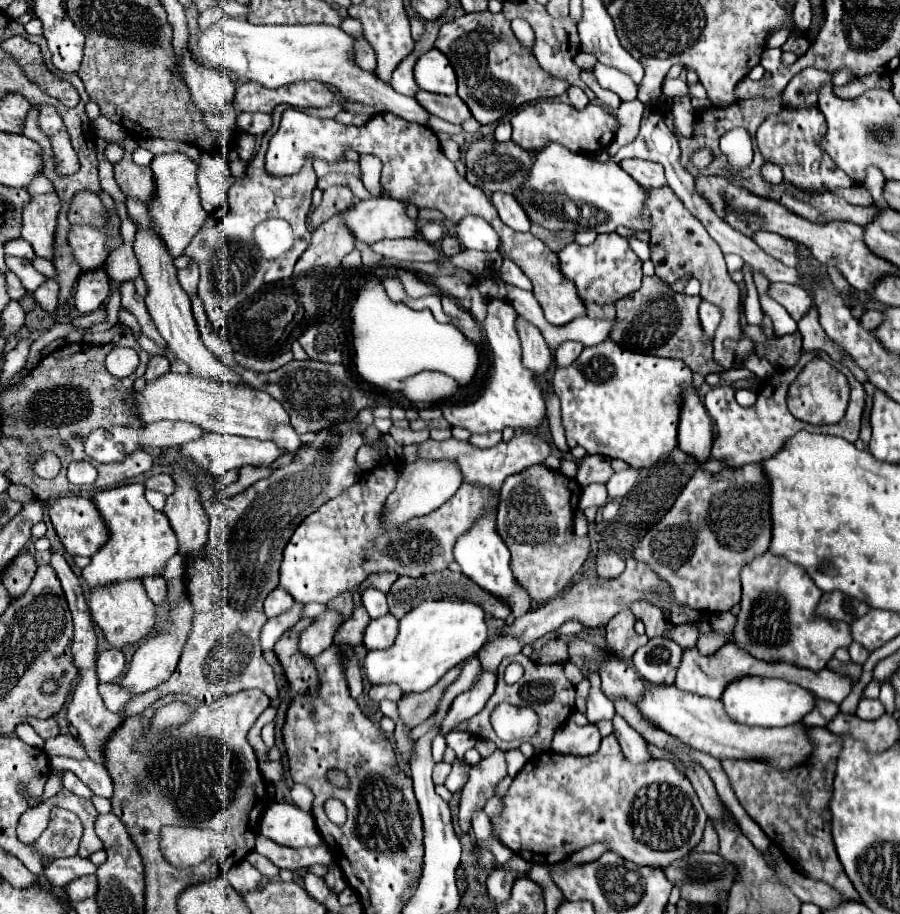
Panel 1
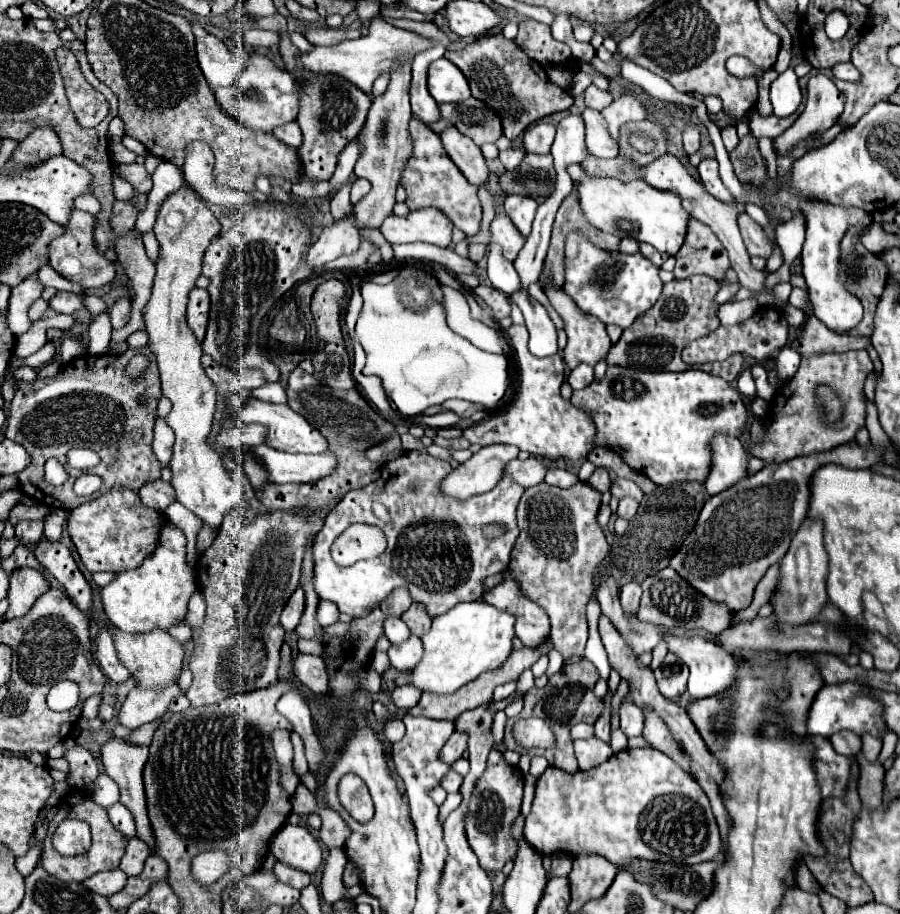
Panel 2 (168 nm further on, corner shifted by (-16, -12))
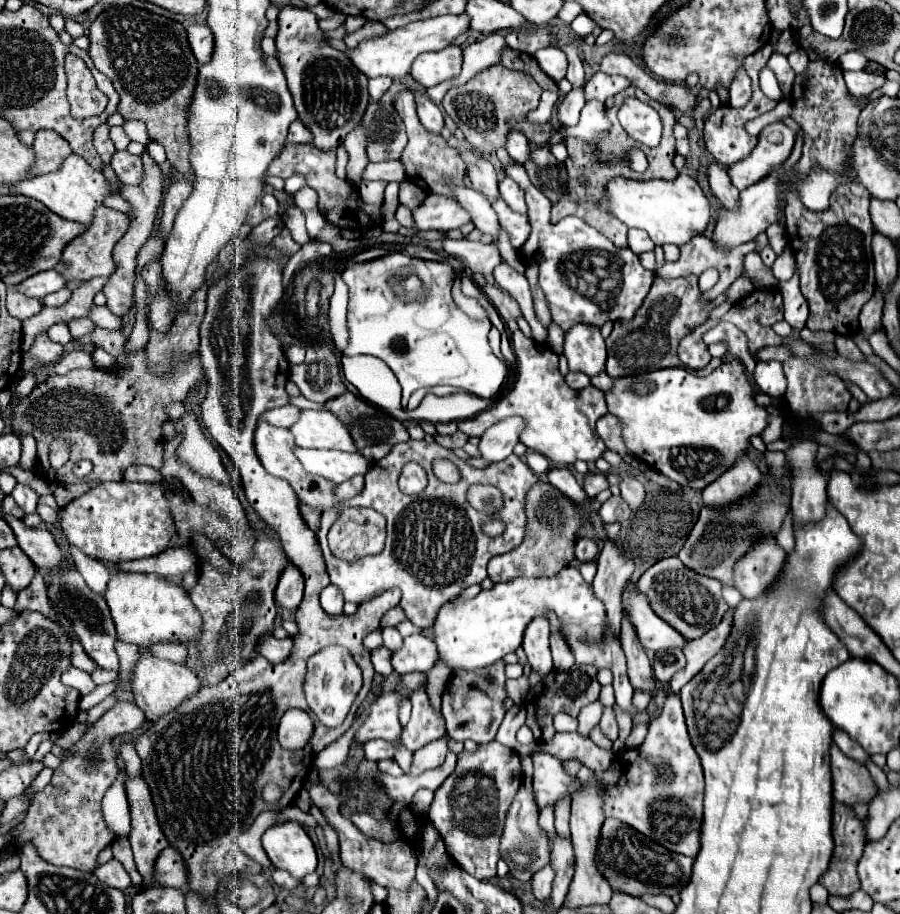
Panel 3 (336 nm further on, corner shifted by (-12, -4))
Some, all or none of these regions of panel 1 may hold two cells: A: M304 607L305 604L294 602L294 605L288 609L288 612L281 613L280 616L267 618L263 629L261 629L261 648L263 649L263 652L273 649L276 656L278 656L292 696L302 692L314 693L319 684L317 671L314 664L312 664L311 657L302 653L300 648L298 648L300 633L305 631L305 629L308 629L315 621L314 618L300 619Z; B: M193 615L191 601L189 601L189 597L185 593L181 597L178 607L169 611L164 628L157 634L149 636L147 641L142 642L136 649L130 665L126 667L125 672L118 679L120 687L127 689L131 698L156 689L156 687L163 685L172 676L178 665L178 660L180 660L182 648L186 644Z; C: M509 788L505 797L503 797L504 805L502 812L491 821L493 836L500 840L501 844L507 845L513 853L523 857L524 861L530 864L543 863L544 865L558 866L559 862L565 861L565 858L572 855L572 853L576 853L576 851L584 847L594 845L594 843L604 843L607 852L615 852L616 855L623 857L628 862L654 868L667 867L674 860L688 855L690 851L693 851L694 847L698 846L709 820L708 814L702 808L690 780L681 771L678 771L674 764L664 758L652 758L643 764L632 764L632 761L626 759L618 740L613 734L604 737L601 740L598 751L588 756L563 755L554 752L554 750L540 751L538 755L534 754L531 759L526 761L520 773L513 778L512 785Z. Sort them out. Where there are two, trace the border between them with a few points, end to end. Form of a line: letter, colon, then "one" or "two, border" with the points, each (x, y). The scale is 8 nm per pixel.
A: two, border (300, 620), (274, 643), (273, 648)
B: one
C: one

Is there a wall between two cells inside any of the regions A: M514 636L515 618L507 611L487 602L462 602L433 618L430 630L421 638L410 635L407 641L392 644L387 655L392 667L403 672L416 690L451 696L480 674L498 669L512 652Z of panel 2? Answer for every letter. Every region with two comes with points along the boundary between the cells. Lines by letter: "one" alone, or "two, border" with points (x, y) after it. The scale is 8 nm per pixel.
A: two, border (421, 638), (422, 653), (419, 660), (412, 668), (403, 672)

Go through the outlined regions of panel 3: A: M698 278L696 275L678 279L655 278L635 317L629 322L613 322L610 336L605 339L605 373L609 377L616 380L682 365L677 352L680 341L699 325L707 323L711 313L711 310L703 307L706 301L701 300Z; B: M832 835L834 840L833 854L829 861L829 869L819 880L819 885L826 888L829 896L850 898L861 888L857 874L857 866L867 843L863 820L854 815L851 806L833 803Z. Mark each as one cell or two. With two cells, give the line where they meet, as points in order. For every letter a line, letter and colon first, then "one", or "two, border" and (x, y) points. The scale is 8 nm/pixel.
A: one
B: one

